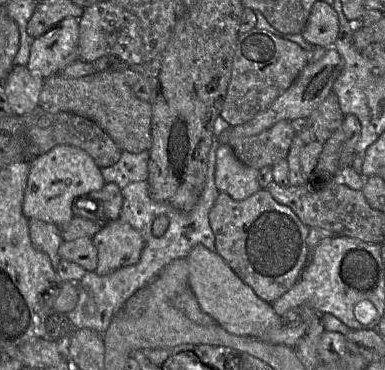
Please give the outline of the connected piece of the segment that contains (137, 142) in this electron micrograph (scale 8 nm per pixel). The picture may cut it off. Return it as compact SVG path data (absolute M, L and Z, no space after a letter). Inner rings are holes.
M96 71L91 75L79 78L54 74L45 79L39 105L47 112L67 111L94 121L113 138L122 151L140 153L150 150L152 147L152 104L135 95L132 87L127 83L123 71Z

